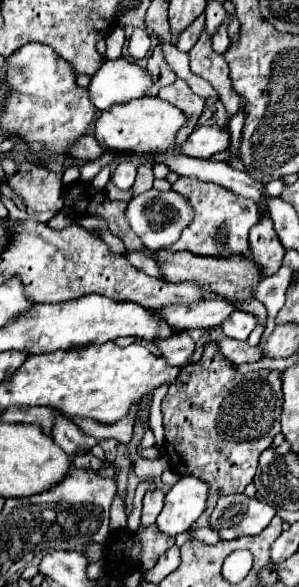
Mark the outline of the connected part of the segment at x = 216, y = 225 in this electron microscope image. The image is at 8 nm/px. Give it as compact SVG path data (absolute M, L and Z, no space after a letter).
M179 177L179 181L173 183L173 189L179 191L181 195L191 197L191 203L195 207L195 221L181 233L179 241L173 243L169 251L191 251L197 255L215 255L215 257L247 255L249 251L247 235L249 229L259 219L257 203L251 203L251 199L243 199L233 191L219 187L217 183L207 183L195 177Z

